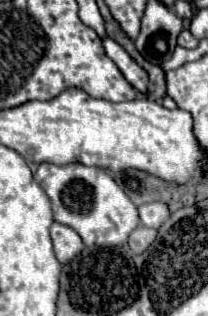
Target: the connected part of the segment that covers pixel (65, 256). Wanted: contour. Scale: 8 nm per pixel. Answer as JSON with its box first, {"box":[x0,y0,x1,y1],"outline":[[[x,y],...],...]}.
{"box":[50,221,84,263],"outline":[[[56,221],[50,227],[50,237],[54,243],[54,253],[56,253],[60,263],[68,263],[84,247],[80,235],[72,227],[56,223]]]}

